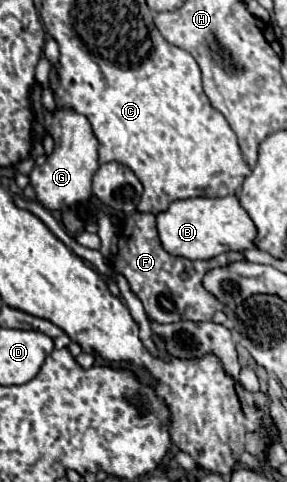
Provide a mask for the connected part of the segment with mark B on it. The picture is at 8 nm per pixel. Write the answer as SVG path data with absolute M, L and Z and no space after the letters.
M237 196L175 200L167 212L157 214L157 230L163 248L189 260L211 260L223 252L245 252L257 248L257 228Z

